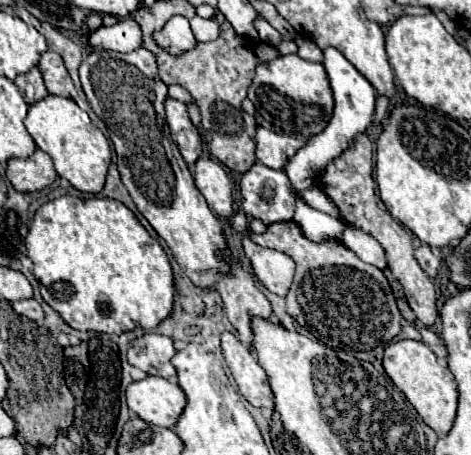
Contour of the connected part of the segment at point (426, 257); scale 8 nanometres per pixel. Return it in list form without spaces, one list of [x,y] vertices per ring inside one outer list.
[[[422,244],[418,250],[416,250],[416,260],[418,260],[418,264],[422,266],[422,270],[430,276],[430,278],[434,278],[434,276],[438,276],[438,270],[440,270],[440,256],[428,246],[428,244]]]

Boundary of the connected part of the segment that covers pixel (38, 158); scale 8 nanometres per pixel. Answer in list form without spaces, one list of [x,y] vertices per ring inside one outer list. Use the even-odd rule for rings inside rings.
[[[36,150],[26,160],[12,158],[8,162],[6,176],[18,192],[38,192],[56,180],[56,170],[52,158],[46,152]]]

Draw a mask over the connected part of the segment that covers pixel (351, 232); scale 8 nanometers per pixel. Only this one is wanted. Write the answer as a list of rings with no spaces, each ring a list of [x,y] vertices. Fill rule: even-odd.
[[[342,222],[342,226],[344,226],[344,232],[342,232],[344,246],[354,250],[360,260],[384,270],[388,262],[386,262],[386,254],[382,246],[378,244],[378,240],[370,238],[370,234],[366,234],[364,230],[358,230],[356,226],[350,226],[348,222]]]

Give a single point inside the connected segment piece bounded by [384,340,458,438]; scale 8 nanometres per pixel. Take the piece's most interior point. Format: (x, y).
(412, 366)

